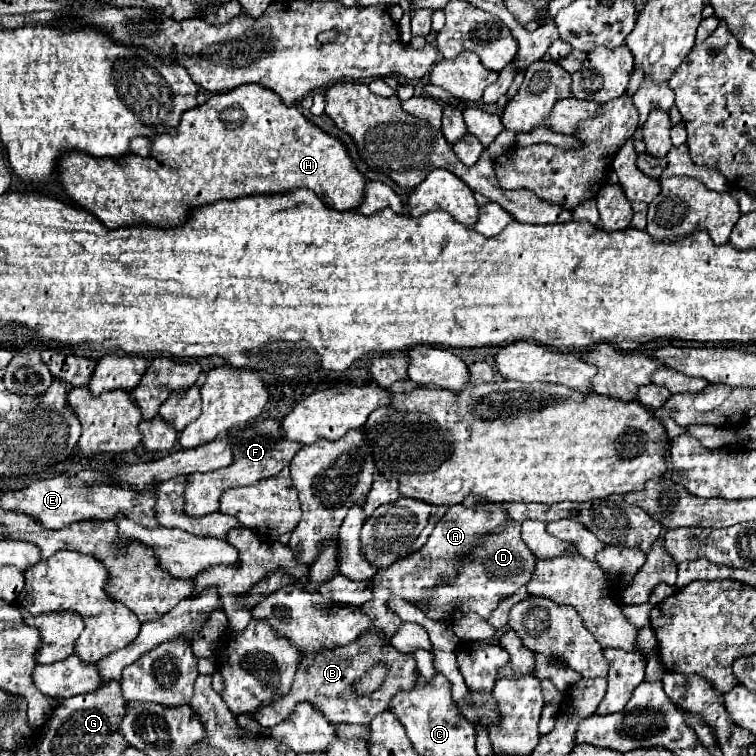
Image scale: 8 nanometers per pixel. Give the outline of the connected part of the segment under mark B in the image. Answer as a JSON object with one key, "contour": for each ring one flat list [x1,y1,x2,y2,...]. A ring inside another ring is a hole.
{"contour":[[365,637,365,641,353,641,345,647,317,653,317,657,303,655,295,681,293,681,293,689,281,701,277,701,277,705,269,705,269,709,261,709,261,713,255,713,255,717,257,721,261,721,261,725,275,727,277,723,287,721,299,703,311,703,333,725,337,723,359,723,359,725,365,723,367,725,373,721,375,715,389,709,389,701,399,691,407,691,407,689,411,691,415,687,415,681,417,681,417,667,415,667,413,657,397,653,393,647,381,649,381,645,377,645,377,637],[379,661,387,661,391,665,391,677,387,677,383,687,379,687,379,691,365,695,365,697,357,697,353,691,349,691,353,681,359,679,367,669,371,669]]}

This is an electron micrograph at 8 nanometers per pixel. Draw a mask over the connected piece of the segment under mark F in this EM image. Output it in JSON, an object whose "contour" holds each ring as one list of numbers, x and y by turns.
{"contour":[[261,419,255,421,243,429,229,431,229,437,233,439,233,451,235,461,233,465,225,469,215,469,211,473,193,473,187,477,187,489,185,489,185,513,191,515,205,515,205,513,218,512,220,510,220,497,225,489,241,487,241,485,253,485,257,481,263,481,267,477,275,477,285,467,291,465,295,453,299,451,299,445,295,441,281,441,281,427,273,419]]}

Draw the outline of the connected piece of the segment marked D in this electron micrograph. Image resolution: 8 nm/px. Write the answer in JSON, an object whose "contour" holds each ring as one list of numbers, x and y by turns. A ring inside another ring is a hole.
{"contour":[[521,523,507,525,505,529,501,529,501,533,493,533,493,537,485,541,483,551,477,549,477,553,473,553,473,557,465,561,453,585,441,585,441,589,437,589,437,593,431,595,429,609,425,609,425,613,435,621,461,619,471,611,487,619,501,599,505,599,507,595,515,593,515,589,531,581,535,563,537,563,537,557,529,551,525,541,521,539]]}

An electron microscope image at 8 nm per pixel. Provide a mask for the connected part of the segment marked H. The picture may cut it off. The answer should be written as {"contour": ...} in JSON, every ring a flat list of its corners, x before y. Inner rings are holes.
{"contour":[[241,85,237,89,231,89,229,93,213,95,207,103,189,109,187,113,183,113,183,119,175,131,153,139,151,157,139,157,131,153,113,161,105,157,97,159,85,157,83,153,71,153,69,157,65,157,65,161,61,161,59,179,69,197,91,211,109,229,131,225,173,229,177,225,183,225,195,207,209,205,219,199,235,199,245,195,277,195,301,187,311,189,327,207,335,211,355,211,363,203,363,193,367,185,367,179,355,167,341,139,313,125,307,117,301,115,295,105,285,105,281,97,277,97,277,93,261,85]]}

